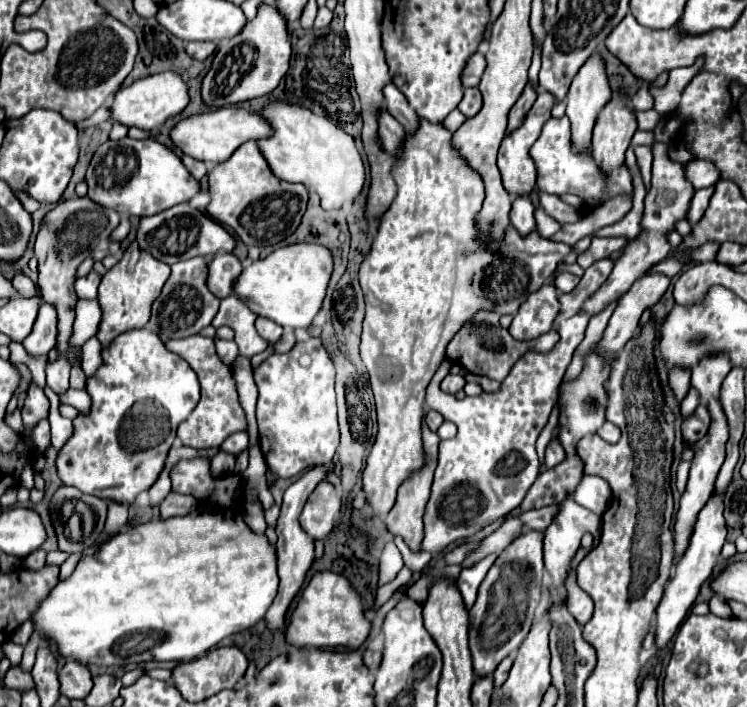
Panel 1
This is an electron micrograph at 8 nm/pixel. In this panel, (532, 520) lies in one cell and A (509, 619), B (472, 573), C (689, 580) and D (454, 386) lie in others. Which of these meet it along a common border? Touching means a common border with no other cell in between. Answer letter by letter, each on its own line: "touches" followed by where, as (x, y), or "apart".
A: touches (533, 530)
B: apart
C: apart
D: apart

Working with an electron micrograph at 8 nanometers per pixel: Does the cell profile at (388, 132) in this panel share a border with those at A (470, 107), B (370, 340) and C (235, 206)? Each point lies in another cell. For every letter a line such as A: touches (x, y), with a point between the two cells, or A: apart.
A: apart
B: touches (399, 145)
C: apart

